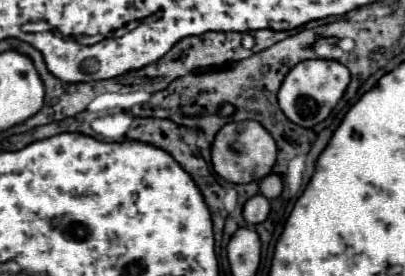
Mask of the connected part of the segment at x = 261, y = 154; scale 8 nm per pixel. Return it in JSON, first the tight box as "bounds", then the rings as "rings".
{"bounds":[211,121,277,183],"rings":[[[257,121],[227,123],[215,135],[215,141],[211,147],[211,163],[215,173],[231,183],[251,183],[251,181],[263,179],[265,175],[271,173],[271,167],[275,165],[275,157],[277,157],[275,141],[269,135],[269,131]]]}

